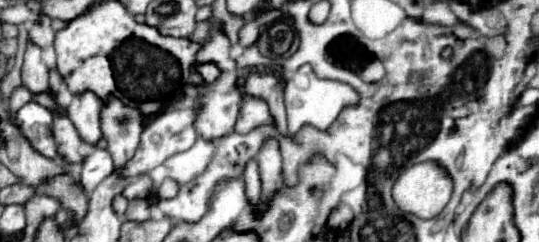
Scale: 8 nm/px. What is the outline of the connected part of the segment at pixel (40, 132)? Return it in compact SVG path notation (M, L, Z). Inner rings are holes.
M36 101L26 103L16 113L16 125L20 127L22 135L30 141L30 145L40 155L48 159L54 159L58 155L54 133L52 133L52 121L54 121L52 113L46 107L38 105Z

